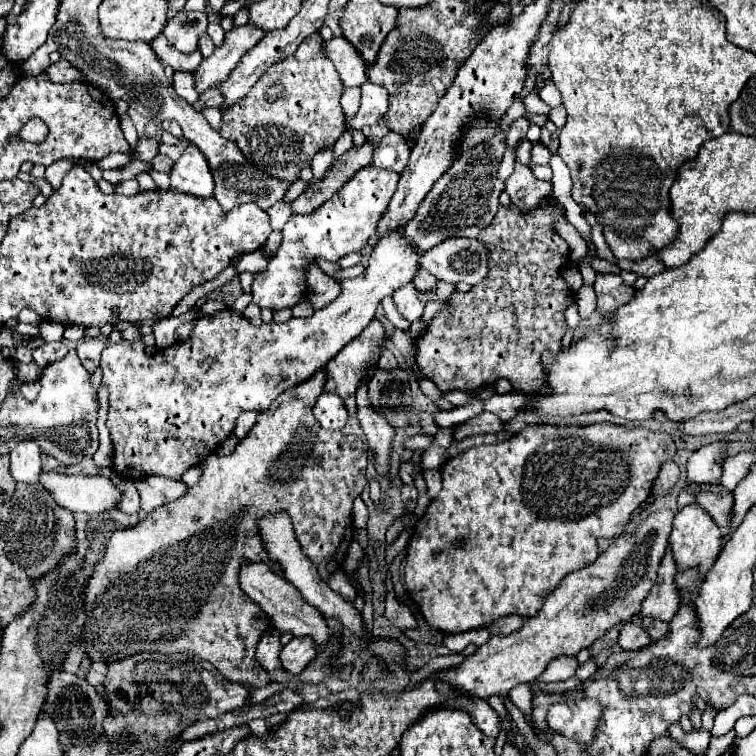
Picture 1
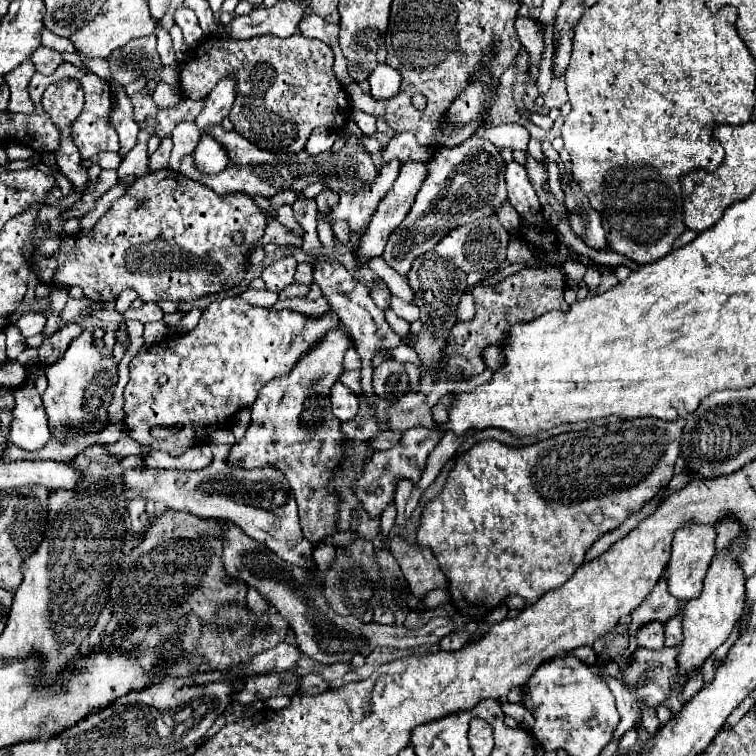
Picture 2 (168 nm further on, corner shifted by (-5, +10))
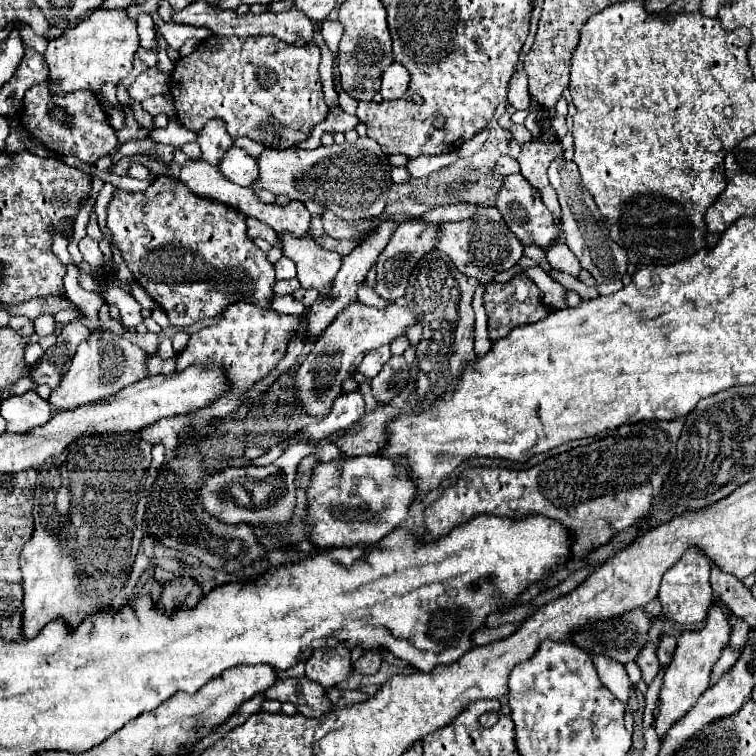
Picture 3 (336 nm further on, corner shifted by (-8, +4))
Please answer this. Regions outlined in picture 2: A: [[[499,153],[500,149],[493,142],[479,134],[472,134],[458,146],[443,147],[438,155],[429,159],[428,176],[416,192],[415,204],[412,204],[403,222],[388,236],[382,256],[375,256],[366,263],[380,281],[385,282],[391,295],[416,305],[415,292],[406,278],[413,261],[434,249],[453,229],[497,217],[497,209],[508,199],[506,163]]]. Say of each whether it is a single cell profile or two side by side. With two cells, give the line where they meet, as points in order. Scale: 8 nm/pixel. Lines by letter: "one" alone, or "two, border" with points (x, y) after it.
A: two, border (382, 256), (381, 258), (390, 267), (405, 277)

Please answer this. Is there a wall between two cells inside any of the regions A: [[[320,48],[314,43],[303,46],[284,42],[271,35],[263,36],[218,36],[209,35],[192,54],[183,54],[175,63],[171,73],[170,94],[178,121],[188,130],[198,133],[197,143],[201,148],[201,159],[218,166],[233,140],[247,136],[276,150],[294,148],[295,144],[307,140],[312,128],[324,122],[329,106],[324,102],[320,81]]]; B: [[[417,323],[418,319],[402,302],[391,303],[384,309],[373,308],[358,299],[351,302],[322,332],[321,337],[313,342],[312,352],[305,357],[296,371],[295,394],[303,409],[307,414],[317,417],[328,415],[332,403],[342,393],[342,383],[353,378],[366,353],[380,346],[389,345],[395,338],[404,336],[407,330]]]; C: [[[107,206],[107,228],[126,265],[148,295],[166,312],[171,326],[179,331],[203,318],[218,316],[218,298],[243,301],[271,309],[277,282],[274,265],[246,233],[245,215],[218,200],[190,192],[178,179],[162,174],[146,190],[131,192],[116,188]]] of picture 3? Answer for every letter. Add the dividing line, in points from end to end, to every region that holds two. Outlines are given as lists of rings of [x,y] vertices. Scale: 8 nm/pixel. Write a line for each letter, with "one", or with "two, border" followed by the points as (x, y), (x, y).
A: two, border (199, 133), (211, 119), (219, 118), (224, 123), (225, 130), (232, 141)
B: one
C: one

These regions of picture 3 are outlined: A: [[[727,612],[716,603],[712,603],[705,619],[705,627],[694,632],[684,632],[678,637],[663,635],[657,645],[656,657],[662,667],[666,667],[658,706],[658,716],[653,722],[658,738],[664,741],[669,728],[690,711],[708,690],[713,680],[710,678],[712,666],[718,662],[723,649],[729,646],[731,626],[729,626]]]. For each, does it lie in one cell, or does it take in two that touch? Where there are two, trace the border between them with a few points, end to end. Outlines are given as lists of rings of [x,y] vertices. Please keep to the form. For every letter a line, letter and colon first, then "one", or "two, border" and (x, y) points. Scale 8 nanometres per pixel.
A: two, border (677, 637), (677, 644), (671, 661), (666, 667)

